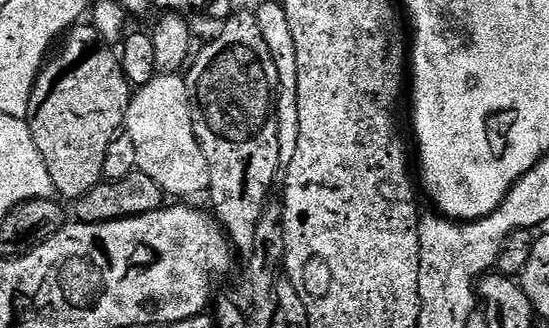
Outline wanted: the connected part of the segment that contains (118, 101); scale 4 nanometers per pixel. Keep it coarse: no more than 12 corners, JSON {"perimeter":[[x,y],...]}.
{"perimeter":[[94,26],[66,33],[29,120],[56,193],[103,180],[133,95]]}

